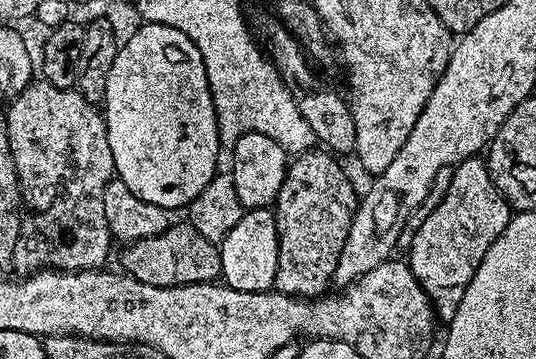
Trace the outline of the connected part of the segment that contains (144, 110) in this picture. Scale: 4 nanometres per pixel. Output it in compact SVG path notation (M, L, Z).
M142 22L140 26L141 28L126 43L124 40L118 46L115 65L111 65L111 73L107 77L103 114L107 137L111 145L113 170L116 178L121 179L123 185L127 185L127 189L131 189L131 193L135 193L135 197L143 197L143 201L151 201L151 205L159 205L170 209L176 209L176 207L185 209L188 208L190 201L195 197L199 197L199 193L203 193L203 189L207 189L207 185L212 181L214 175L218 174L217 154L223 150L223 144L217 135L217 114L215 113L215 105L207 81L207 69L203 65L203 57L195 45L195 41L191 41L191 37L187 37L187 33L179 33L179 29L168 27L162 23Z

